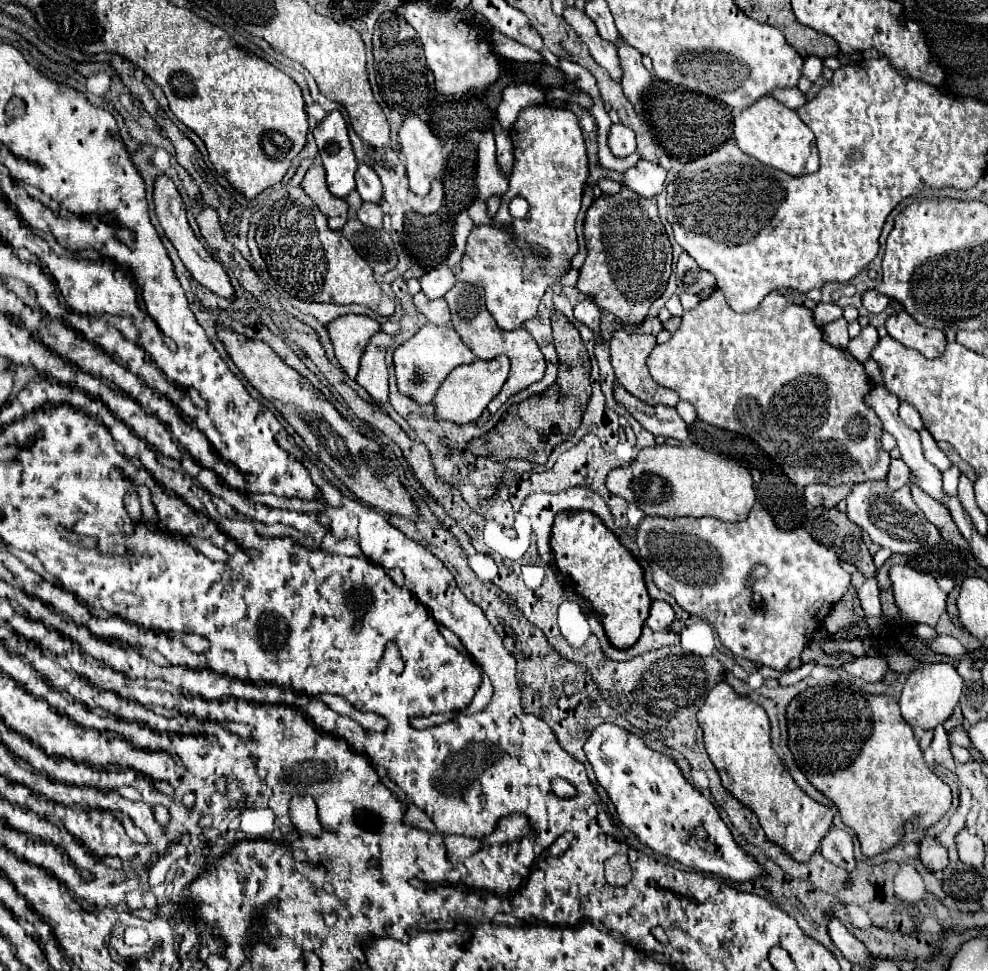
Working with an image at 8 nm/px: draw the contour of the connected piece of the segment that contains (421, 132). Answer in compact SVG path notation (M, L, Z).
M408 116L398 132L400 148L406 158L406 176L416 196L426 196L430 184L444 168L442 142L432 134L430 126L418 116Z

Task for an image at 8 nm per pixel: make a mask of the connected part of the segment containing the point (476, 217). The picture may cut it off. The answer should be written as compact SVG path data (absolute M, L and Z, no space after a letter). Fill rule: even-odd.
M476 200L470 208L468 208L468 214L472 216L472 220L476 222L476 226L492 226L492 216L488 216L488 206L484 200Z

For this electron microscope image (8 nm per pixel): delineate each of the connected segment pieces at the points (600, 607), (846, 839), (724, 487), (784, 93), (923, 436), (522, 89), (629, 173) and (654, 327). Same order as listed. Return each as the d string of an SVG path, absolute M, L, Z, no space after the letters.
M558 512L552 524L550 548L558 572L572 578L576 592L586 598L600 616L610 644L616 644L620 650L636 644L642 624L648 618L650 596L640 564L620 540L590 512Z
M830 828L826 838L822 840L820 852L834 866L840 866L844 870L854 870L856 868L856 860L854 860L852 846L854 846L852 844L852 836L848 832L838 830L838 828Z
M654 446L638 452L636 460L624 468L614 468L606 478L606 488L636 504L648 516L712 516L724 522L738 522L748 516L756 502L752 478L738 462L698 446Z
M774 88L774 90L772 90L772 96L774 96L778 102L782 102L784 106L792 108L792 110L800 108L800 106L806 102L804 94L802 94L798 88Z
M926 428L918 430L920 440L922 440L922 448L924 448L924 456L928 458L928 462L932 462L940 472L948 470L952 466L952 462L948 460L948 456L938 448L938 444L934 442L934 438L926 432Z
M514 84L514 86L504 88L502 102L498 106L500 126L504 130L508 130L516 122L516 116L522 108L534 106L534 104L544 104L546 92L548 92L548 88L538 86L538 84Z
M640 160L636 166L624 172L624 178L626 178L626 186L632 188L636 194L644 198L654 198L662 192L666 170L650 160Z
M648 316L640 326L638 326L638 332L646 332L646 334L658 334L662 330L662 324L660 324L660 320L658 318L654 318L654 316Z

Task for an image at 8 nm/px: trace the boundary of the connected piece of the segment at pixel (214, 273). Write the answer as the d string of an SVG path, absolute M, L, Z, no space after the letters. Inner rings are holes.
M158 176L154 180L154 206L156 206L156 216L160 220L160 226L164 228L166 238L172 242L172 246L178 250L180 260L184 262L184 266L188 268L188 272L192 274L194 280L198 280L202 286L206 286L208 290L212 290L218 296L224 298L234 298L234 288L224 272L224 268L204 250L204 246L198 242L198 238L194 236L188 220L186 220L186 210L184 210L184 202L174 186L174 182L168 176Z

